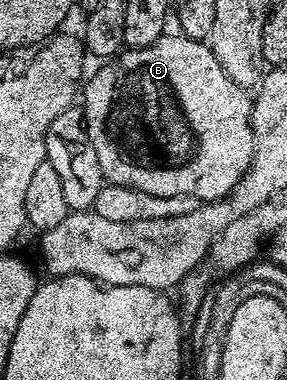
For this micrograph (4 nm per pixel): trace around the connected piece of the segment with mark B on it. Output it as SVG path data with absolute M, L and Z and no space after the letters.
M177 35L159 37L150 47L141 49L125 48L119 55L111 58L92 78L87 78L82 89L82 108L84 111L84 127L88 131L88 141L94 147L94 155L98 155L98 167L102 167L102 175L109 185L121 185L138 191L146 191L150 195L169 197L182 195L194 197L197 202L220 201L235 189L238 182L244 178L244 173L252 162L252 102L249 90L243 89L226 71L222 71L222 63L212 53L211 48L203 40Z

